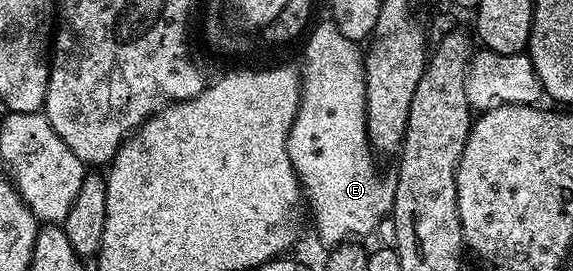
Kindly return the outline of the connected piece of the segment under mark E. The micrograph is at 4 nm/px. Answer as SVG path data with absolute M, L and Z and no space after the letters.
M331 21L318 23L303 40L300 108L290 129L288 152L307 202L308 199L312 202L316 235L324 249L331 249L353 237L370 234L380 219L391 216L396 176L388 173L383 179L372 160L374 151L368 142L366 121L364 56L361 48L356 48L357 40L345 37Z

